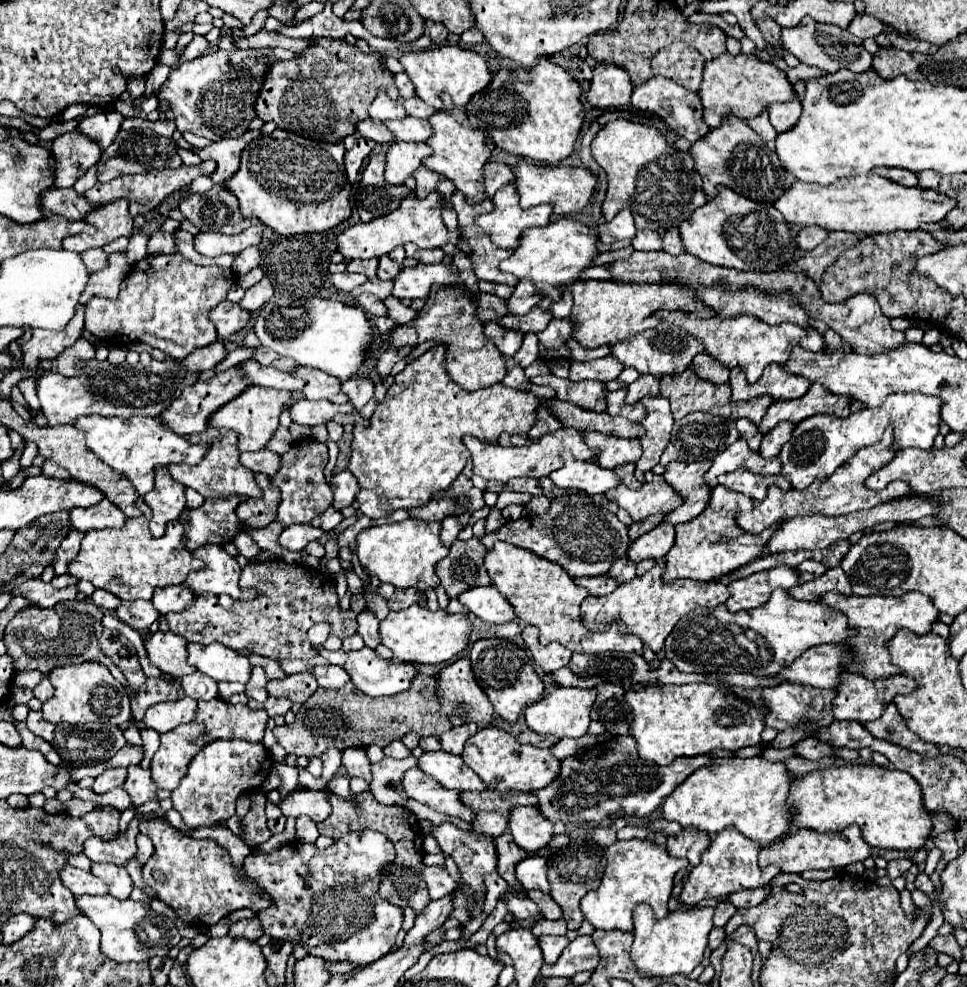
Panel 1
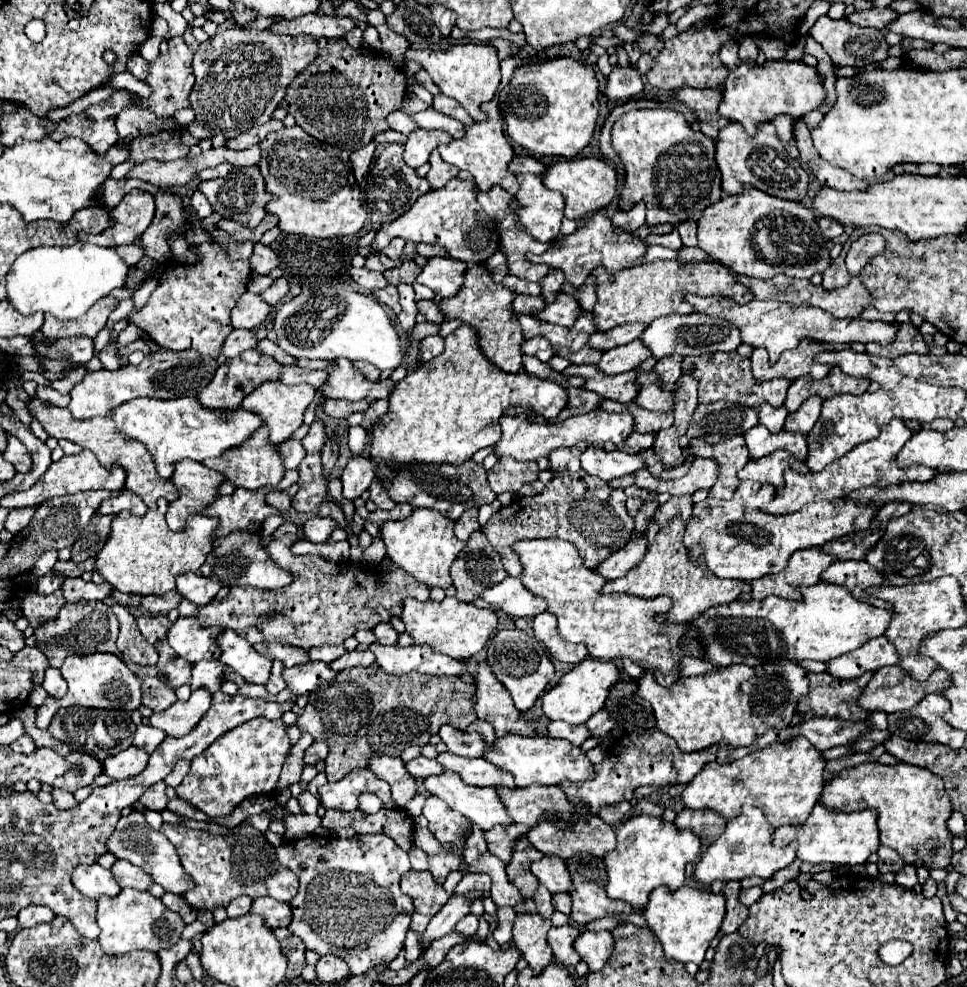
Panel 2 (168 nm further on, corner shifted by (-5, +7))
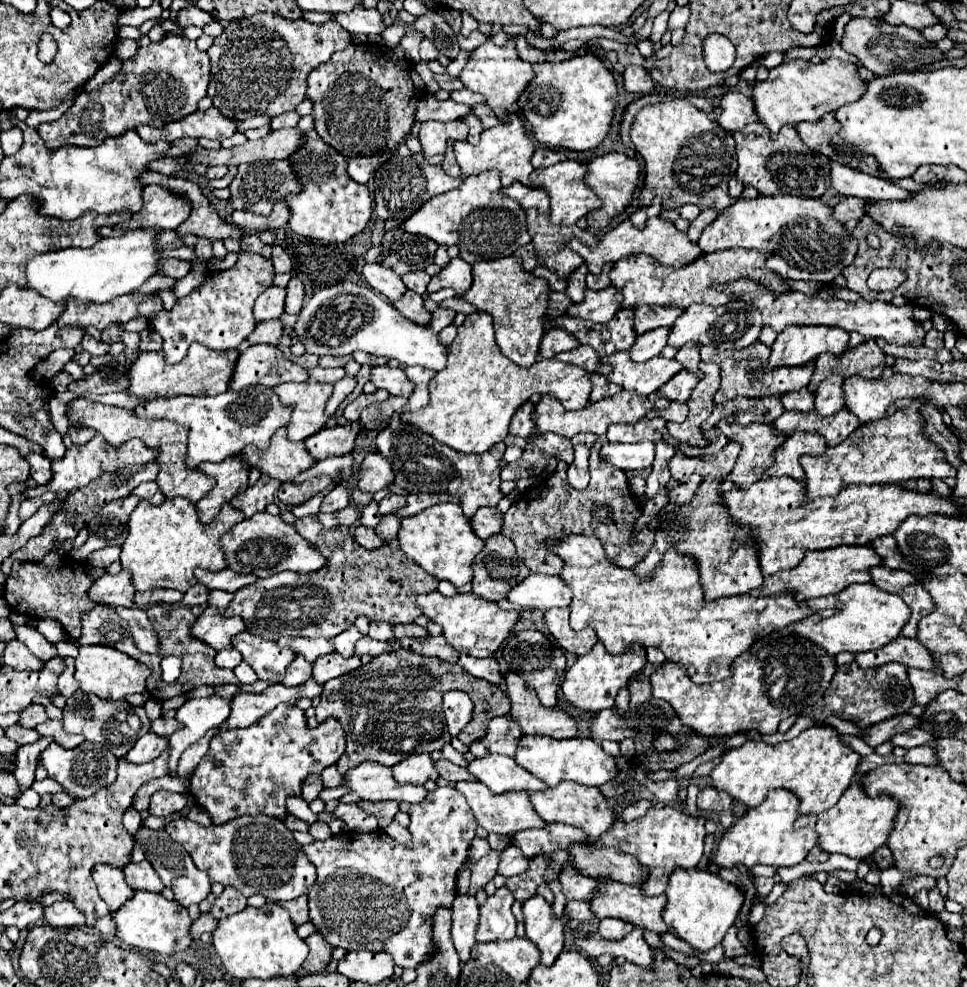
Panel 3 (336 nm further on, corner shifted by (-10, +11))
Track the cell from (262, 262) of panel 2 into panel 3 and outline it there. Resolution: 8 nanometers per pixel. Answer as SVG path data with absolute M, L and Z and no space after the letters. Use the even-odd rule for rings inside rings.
M274 246L274 250L272 250L272 264L274 264L276 274L284 274L284 272L292 270L292 260L290 260L288 252L282 246Z

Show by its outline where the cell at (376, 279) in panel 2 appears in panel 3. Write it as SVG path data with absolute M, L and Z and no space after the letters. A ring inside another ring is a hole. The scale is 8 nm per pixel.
M366 264L364 278L376 292L384 294L388 302L396 302L400 300L400 296L404 296L406 286L400 280L400 276L382 264Z

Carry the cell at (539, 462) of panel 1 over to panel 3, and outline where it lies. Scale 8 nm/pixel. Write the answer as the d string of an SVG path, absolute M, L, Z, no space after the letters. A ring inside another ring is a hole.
M622 390L610 398L598 400L592 406L580 408L580 410L566 410L556 396L542 396L542 400L538 402L536 410L534 410L534 422L536 426L536 434L540 436L544 432L556 432L564 438L572 438L580 432L592 432L596 436L604 436L610 424L618 424L618 422L638 422L640 418L644 418L650 410L652 404L656 406L656 396L642 396L642 394L632 394L632 390Z

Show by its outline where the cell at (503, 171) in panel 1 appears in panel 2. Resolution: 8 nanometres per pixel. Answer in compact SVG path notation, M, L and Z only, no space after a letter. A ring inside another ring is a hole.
M517 156L513 162L509 162L509 172L511 174L523 174L523 172L533 172L533 174L543 174L543 164L531 156Z

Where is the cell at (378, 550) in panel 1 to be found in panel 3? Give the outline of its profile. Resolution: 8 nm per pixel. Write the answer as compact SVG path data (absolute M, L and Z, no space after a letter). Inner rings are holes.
M454 502L436 504L416 516L404 518L398 532L398 540L402 552L408 558L416 560L416 564L420 564L426 572L434 574L440 580L448 580L454 586L464 586L472 580L472 562L476 554L484 548L484 540L474 534L470 520Z

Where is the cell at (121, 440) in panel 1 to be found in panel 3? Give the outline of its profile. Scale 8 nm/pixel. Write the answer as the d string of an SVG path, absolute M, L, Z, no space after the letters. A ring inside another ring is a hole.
M248 386L242 390L228 390L216 396L172 396L156 398L136 408L136 414L152 420L166 418L190 430L186 464L196 468L200 462L222 462L228 456L240 454L248 444L268 448L272 434L280 426L288 426L292 406L282 404L268 386Z

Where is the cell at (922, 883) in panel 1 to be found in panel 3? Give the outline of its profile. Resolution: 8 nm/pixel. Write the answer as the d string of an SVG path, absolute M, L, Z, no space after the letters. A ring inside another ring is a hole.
M938 888L930 890L928 894L930 894L930 908L928 908L928 910L930 910L930 914L934 914L934 916L936 916L936 914L940 914L940 912L944 910L944 898L940 896Z

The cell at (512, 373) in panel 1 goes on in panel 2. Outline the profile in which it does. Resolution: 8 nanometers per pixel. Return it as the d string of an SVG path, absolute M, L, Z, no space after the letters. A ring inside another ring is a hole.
M523 356L523 372L527 372L529 376L535 376L535 378L549 378L549 380L555 380L559 384L563 384L567 378L559 372L555 372L549 364L541 362L541 360L535 360L531 356Z

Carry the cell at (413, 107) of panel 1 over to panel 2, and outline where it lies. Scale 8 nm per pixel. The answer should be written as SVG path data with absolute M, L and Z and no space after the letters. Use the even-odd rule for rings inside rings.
M443 94L433 96L433 104L431 104L431 106L433 106L437 112L443 112L443 114L447 114L447 116L451 116L451 118L463 122L463 124L471 124L471 122L473 122L471 116L469 116L455 100L451 100L451 98L443 96Z

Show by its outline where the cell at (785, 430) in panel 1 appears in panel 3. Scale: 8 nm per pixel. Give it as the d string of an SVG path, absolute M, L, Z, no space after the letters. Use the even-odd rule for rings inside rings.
M830 374L816 390L816 404L814 410L820 416L828 416L838 412L844 406L844 392L842 392L842 382L844 378L840 378L838 374Z

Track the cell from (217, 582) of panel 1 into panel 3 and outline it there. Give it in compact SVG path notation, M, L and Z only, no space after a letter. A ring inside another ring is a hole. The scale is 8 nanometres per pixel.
M258 512L252 518L246 518L246 520L238 522L236 526L232 526L232 530L226 532L226 536L222 538L222 546L224 546L224 552L226 552L228 568L232 568L236 572L242 572L242 574L250 574L252 572L252 574L256 574L260 578L272 576L272 574L282 572L282 570L314 572L314 570L320 570L326 564L326 558L308 540L304 540L294 530L292 524L286 524L280 516L272 516L268 512ZM264 542L266 542L266 546L270 546L270 552L266 552L268 548L264 548L262 554L260 554L264 558L254 556L252 548L258 546L258 544L262 546Z

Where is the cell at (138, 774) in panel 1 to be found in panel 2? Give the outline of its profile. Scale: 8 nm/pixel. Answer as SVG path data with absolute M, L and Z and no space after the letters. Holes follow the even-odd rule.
M157 782L153 784L151 788L147 788L143 792L143 796L139 798L139 802L149 808L149 810L157 810L157 812L163 812L165 806L167 806L167 796L165 796L165 782Z

